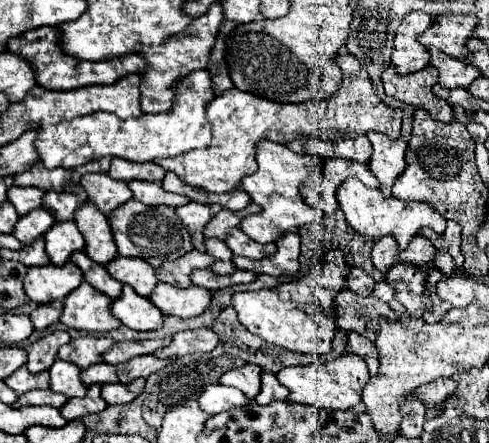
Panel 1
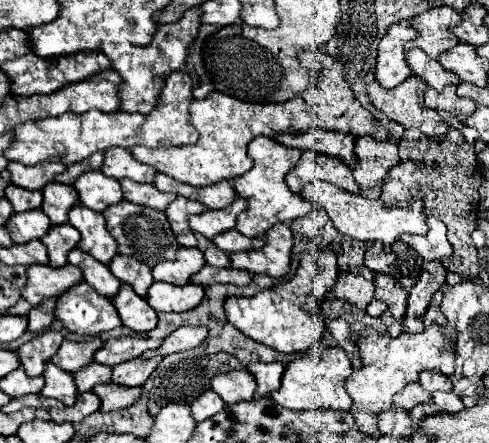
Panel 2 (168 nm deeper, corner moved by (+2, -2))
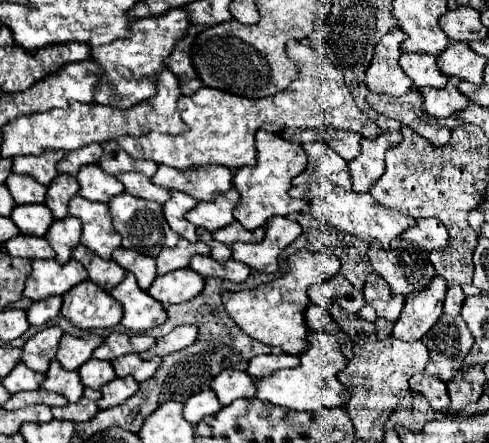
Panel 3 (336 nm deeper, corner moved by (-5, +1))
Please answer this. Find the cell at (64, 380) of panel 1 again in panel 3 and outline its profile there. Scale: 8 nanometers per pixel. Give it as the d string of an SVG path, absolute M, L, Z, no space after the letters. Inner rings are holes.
M57 360L51 362L51 366L49 366L49 370L47 370L47 378L43 380L41 386L43 386L45 390L53 390L53 392L63 394L69 402L79 400L79 396L81 396L83 390L85 390L85 386L83 386L81 380L79 380L79 374L77 374L77 372L67 372L67 370L63 370Z

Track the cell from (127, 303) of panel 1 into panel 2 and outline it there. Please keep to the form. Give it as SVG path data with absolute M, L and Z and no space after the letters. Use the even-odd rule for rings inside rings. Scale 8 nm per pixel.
M122 285L118 295L112 297L112 303L118 309L122 325L130 327L132 331L148 333L158 323L156 311L148 305L144 297L138 297L130 285Z

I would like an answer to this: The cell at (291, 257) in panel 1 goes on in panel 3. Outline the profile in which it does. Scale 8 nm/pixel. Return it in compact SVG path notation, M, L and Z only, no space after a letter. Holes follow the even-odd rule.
M273 216L267 222L267 234L263 242L257 244L245 244L235 242L231 246L233 258L237 262L247 264L249 268L255 268L259 272L275 274L279 270L279 254L301 234L301 226L295 220Z

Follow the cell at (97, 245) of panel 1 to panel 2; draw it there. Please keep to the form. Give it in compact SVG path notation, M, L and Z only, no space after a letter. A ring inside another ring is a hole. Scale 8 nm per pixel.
M76 203L68 213L68 221L82 235L82 239L78 243L78 249L92 255L96 261L108 265L112 261L112 257L116 255L118 243L108 233L102 213L96 213L96 211Z

